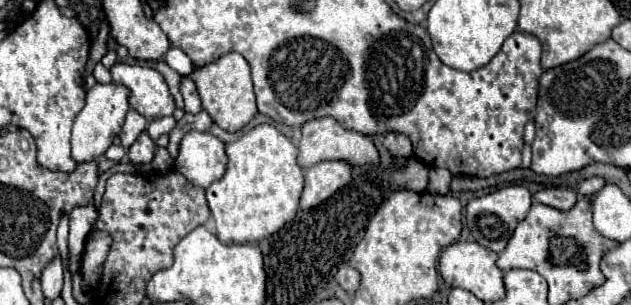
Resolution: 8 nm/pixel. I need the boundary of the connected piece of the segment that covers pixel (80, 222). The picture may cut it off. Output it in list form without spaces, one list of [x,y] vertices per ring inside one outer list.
[[[92,205],[88,207],[76,207],[76,211],[70,213],[70,271],[76,273],[78,271],[78,257],[84,249],[84,241],[88,237],[88,233],[94,227],[96,221],[96,209]]]

